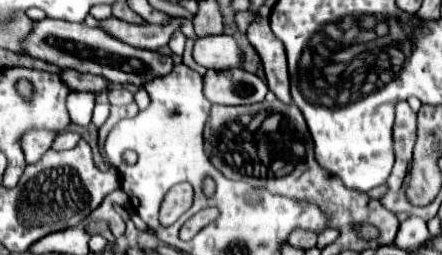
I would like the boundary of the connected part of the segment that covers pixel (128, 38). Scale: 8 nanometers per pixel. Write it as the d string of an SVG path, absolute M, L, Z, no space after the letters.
M108 18L100 22L100 28L106 30L106 34L114 34L114 38L130 46L138 46L142 50L160 50L162 46L168 44L170 34L180 28L180 20L174 18L170 24L158 26L158 24L128 24L118 18Z

